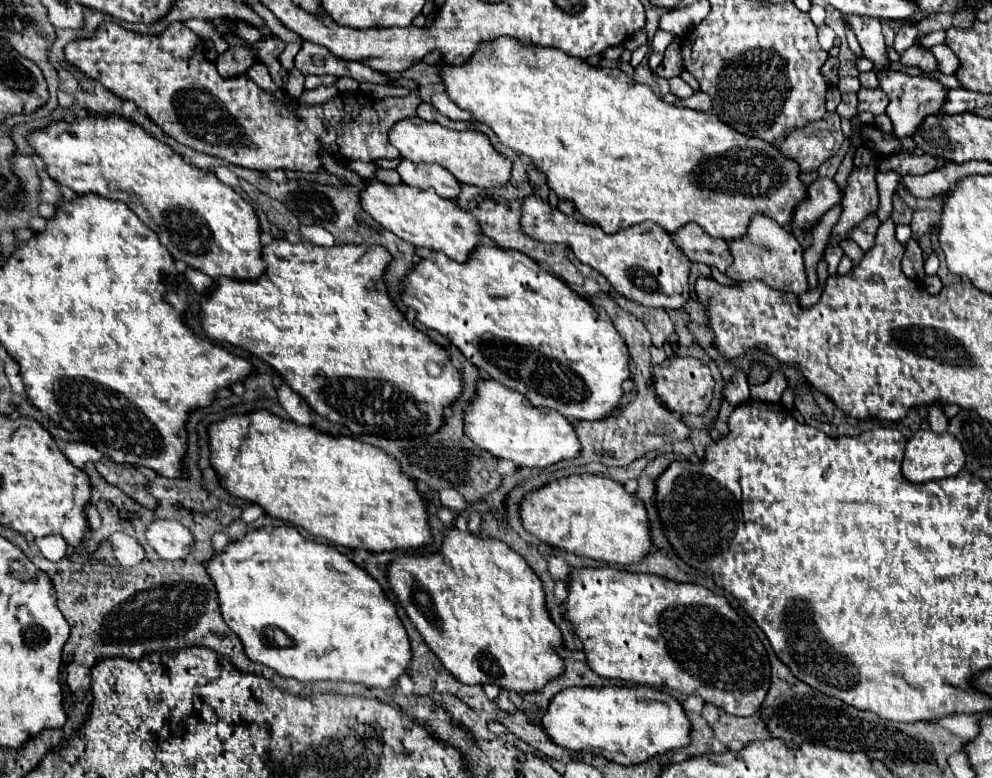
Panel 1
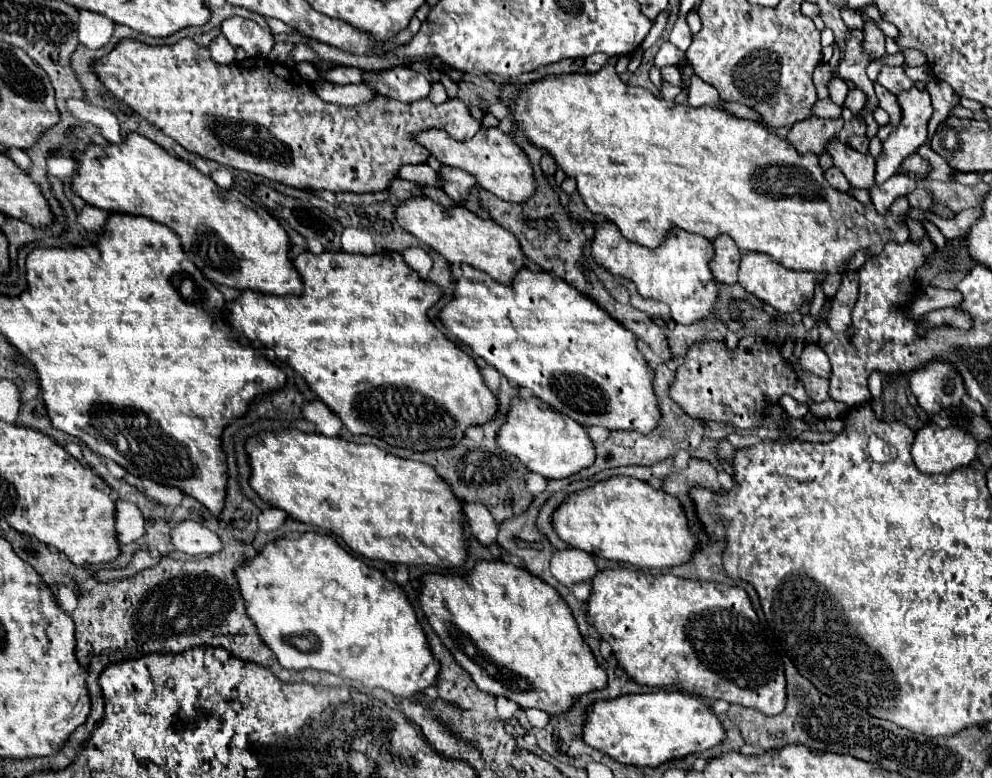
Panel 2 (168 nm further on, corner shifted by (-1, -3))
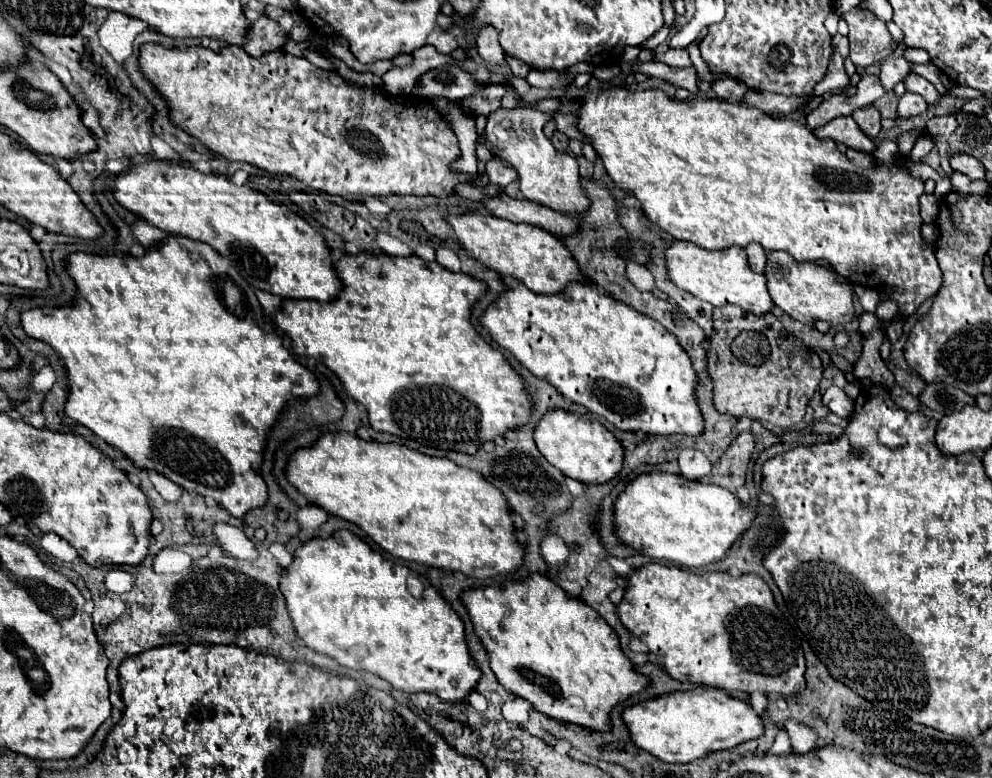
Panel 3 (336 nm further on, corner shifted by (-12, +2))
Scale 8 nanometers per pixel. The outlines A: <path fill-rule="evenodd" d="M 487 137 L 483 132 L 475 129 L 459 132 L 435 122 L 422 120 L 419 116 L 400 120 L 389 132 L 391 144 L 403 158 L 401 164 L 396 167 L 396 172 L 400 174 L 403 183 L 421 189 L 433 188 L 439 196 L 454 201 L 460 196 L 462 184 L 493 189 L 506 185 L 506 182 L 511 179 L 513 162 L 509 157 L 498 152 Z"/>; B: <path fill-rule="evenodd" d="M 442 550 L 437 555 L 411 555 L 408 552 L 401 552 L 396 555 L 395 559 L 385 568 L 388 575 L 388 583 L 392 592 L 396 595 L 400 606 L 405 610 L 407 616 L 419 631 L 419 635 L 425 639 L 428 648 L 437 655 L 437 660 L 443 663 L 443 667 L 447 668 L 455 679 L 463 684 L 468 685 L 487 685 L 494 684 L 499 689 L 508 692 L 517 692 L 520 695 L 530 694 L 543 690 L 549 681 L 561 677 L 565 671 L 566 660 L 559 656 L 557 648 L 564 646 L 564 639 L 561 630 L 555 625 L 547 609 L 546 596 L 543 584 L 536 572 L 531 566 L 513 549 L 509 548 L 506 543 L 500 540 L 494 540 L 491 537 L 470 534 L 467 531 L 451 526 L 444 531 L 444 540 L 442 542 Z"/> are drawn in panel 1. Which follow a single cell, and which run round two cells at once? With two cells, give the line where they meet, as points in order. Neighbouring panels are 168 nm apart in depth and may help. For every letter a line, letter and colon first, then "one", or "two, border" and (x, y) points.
A: two, border (403, 159), (438, 163), (462, 183)
B: one

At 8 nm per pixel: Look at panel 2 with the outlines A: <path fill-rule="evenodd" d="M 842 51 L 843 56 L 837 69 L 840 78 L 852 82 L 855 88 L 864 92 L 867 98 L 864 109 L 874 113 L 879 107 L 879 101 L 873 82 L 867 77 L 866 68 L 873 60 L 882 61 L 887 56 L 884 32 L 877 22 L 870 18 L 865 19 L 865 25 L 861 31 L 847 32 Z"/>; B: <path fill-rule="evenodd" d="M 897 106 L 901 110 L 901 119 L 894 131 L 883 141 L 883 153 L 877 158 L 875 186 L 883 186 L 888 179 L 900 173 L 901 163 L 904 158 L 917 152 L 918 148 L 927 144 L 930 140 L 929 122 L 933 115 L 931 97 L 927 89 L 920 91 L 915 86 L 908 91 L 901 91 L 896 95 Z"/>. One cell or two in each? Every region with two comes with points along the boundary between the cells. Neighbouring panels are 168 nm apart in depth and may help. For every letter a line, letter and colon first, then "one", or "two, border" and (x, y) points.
A: two, border (861, 31), (860, 47), (873, 59)
B: one

